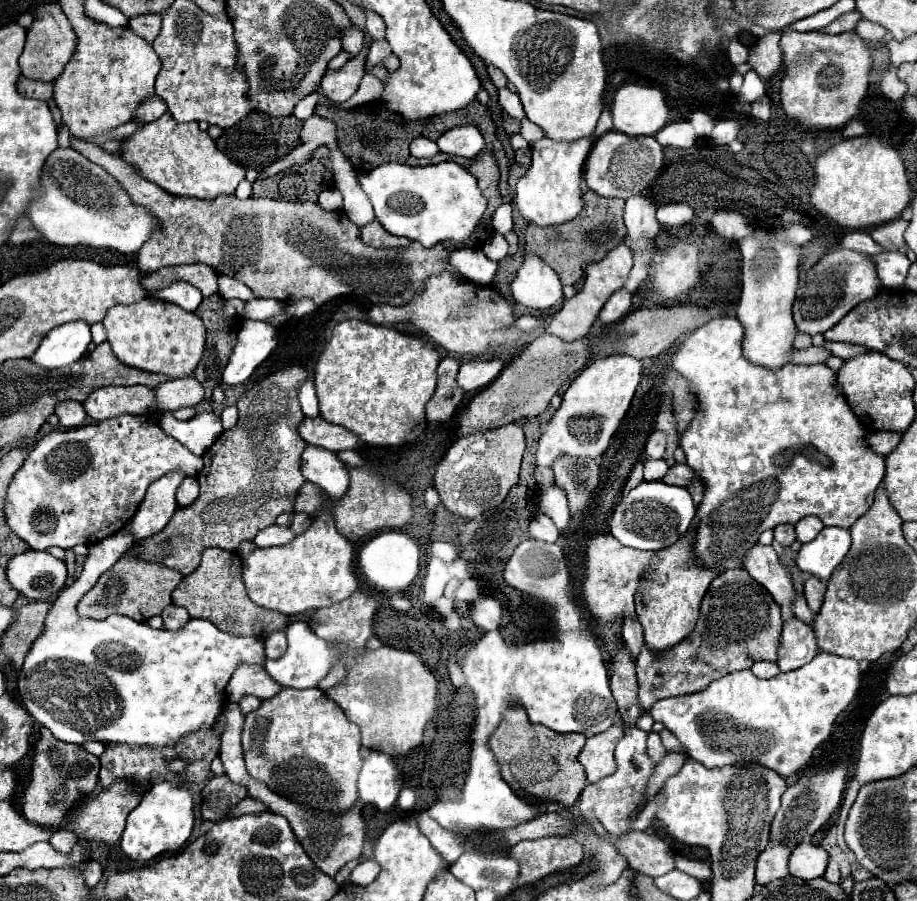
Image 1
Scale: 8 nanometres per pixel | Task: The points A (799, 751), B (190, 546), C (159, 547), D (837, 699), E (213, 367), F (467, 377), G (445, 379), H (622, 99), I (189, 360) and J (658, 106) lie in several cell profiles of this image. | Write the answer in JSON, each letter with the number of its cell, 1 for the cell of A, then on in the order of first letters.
{"A":1,"B":2,"C":2,"D":1,"E":3,"F":4,"G":5,"H":6,"I":7,"J":6}

